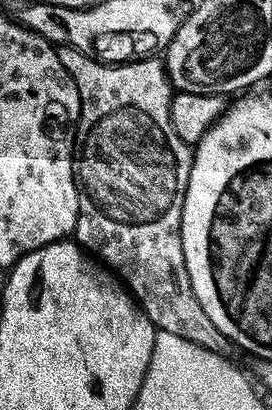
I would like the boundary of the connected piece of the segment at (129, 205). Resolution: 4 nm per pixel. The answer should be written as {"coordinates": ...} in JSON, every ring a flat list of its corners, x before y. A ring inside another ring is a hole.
{"coordinates":[[161,59,131,61,128,65,105,64,105,73,130,71,136,71,139,76,130,85,121,83,121,94,119,99,113,99,113,109,101,105,106,94,93,93,89,97,81,97,81,101,90,101,91,107,81,107,81,118,77,124,73,173,81,191,81,218,77,221,79,232,75,237,76,244,100,258,124,282,158,331,179,335,179,339,187,339,187,343,195,343,228,358,235,346,219,331,219,327,215,327,215,323,211,323,211,319,207,319,207,311,203,311,203,303,199,303,195,287,191,287,187,255,183,255,181,224,185,196,191,183,194,150,183,143,179,135,175,135,175,127,171,123,174,85,169,80,166,62]]}

